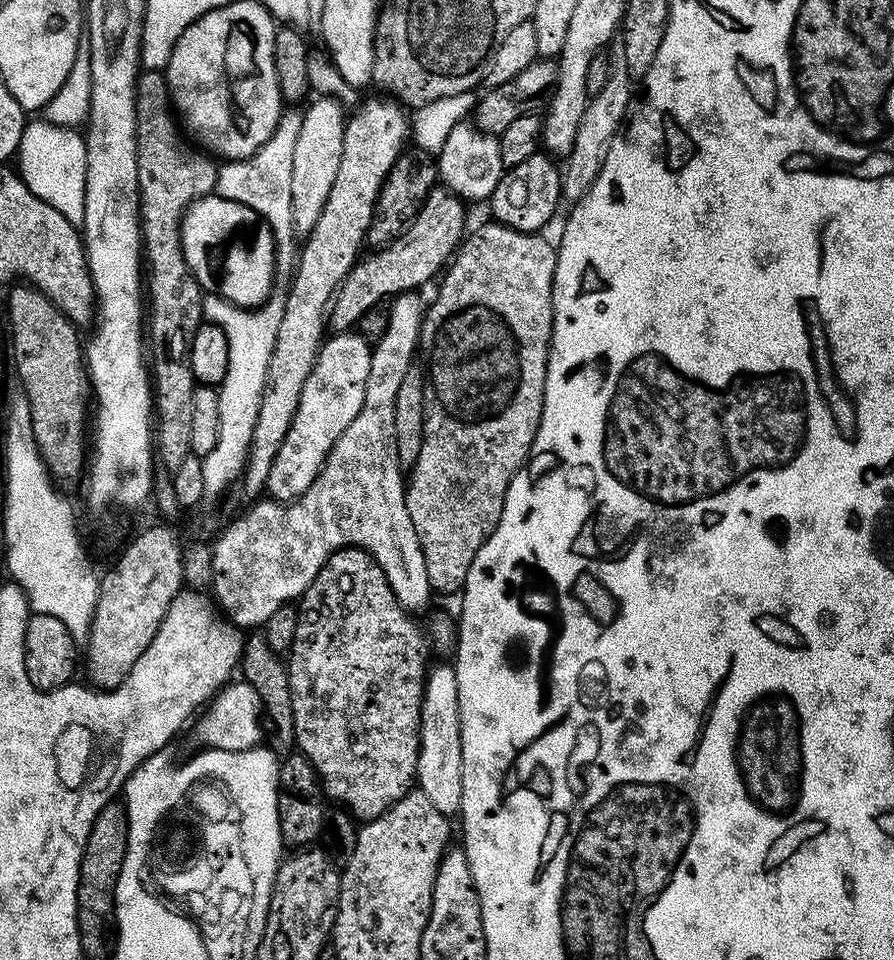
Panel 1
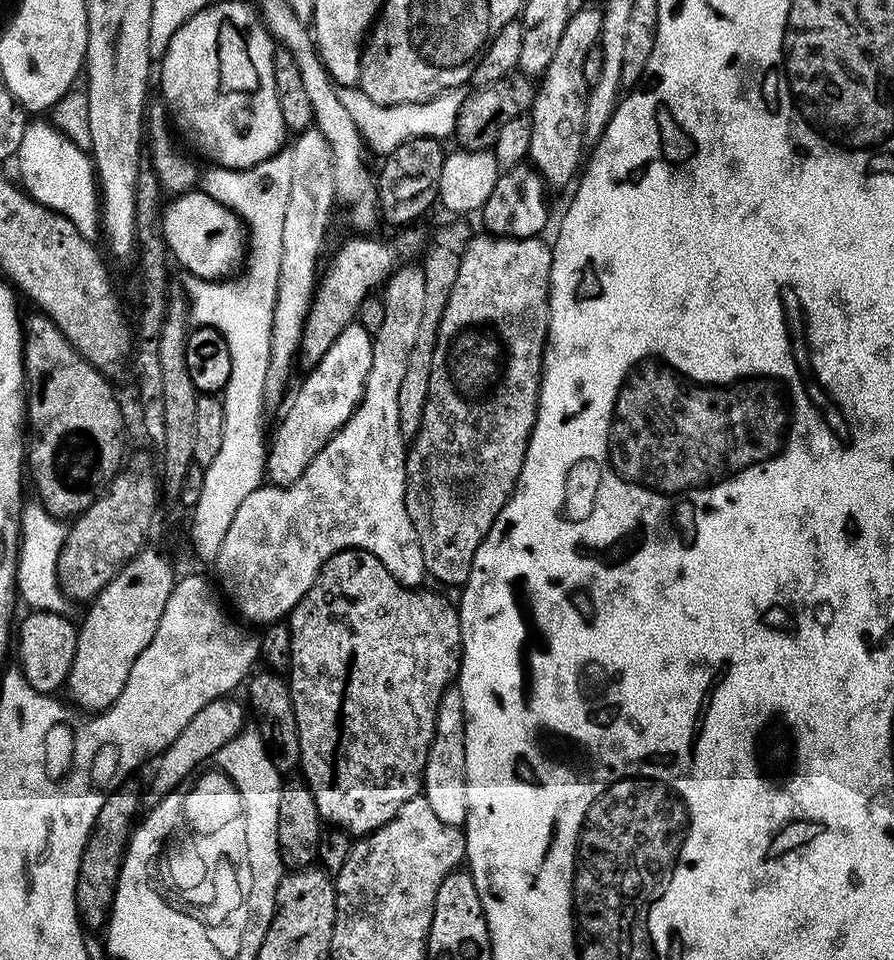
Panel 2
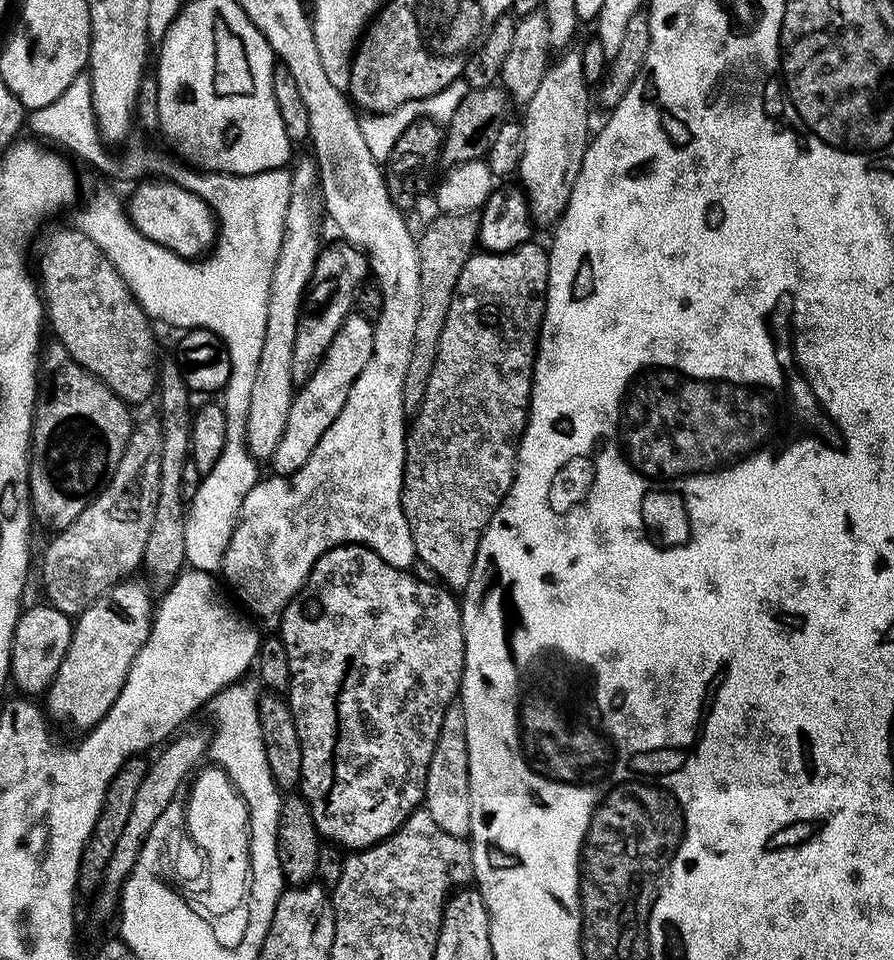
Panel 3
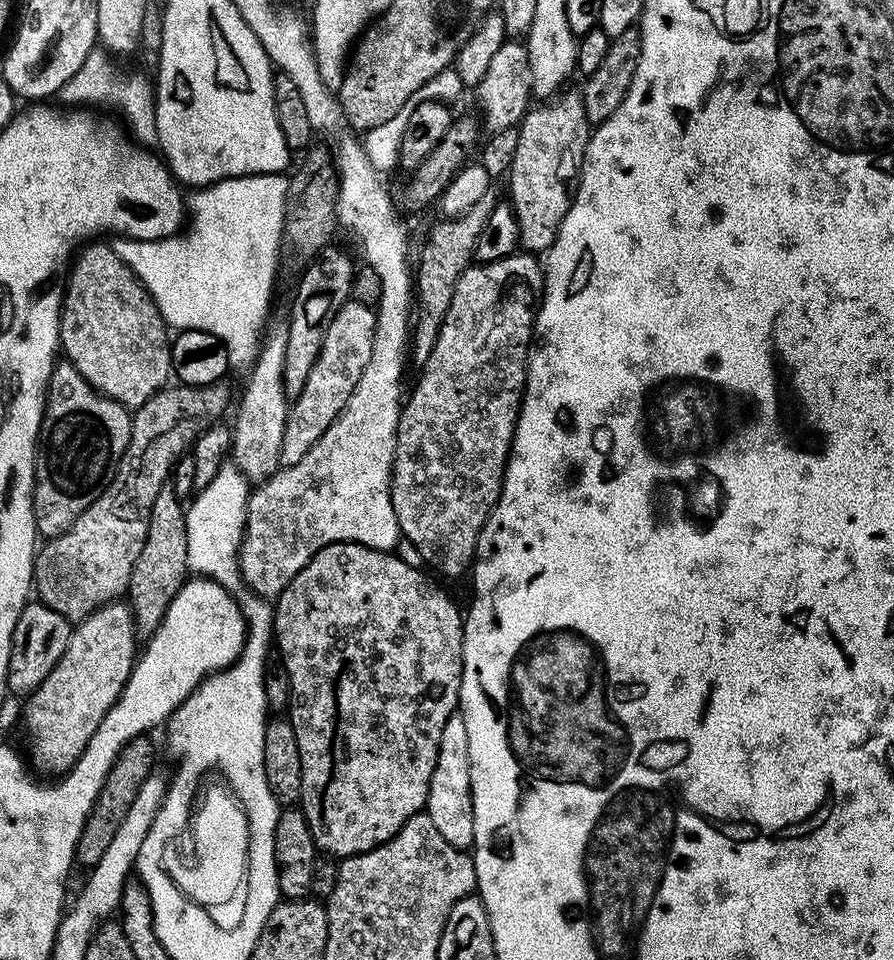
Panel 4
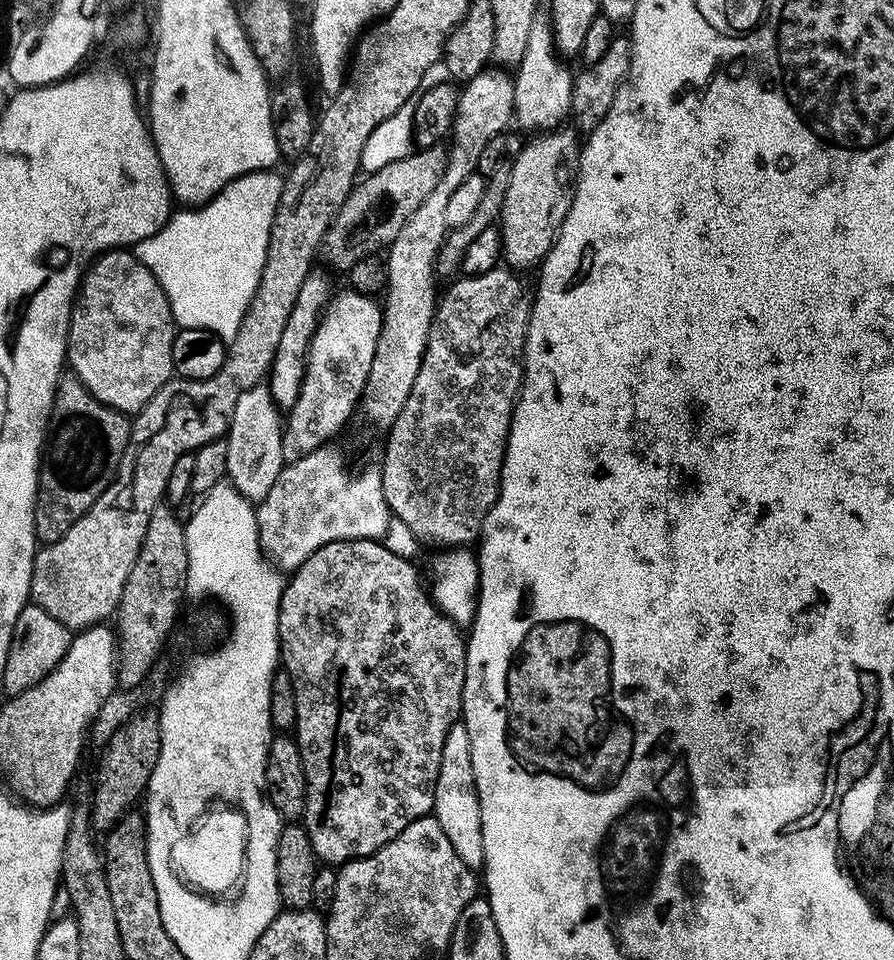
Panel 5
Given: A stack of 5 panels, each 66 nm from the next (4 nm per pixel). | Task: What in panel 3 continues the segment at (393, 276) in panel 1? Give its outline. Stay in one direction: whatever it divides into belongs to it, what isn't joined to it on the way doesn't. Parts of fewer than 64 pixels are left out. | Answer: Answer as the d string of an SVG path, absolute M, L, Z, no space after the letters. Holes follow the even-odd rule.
M340 238L337 241L337 244L325 243L321 247L314 266L314 274L304 292L290 369L290 378L296 386L310 382L326 350L330 350L330 342L334 342L334 334L338 334L345 318L353 315L356 292L370 276L368 257L347 240Z

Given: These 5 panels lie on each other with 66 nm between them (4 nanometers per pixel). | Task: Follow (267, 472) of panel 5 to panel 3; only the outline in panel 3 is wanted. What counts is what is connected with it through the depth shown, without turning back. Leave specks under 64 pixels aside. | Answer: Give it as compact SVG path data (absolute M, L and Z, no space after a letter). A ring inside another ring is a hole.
M311 159L308 160L291 169L292 193L286 206L284 237L268 287L270 298L266 306L266 334L262 338L262 358L258 362L258 375L254 378L254 391L250 394L250 414L246 418L244 435L248 453L257 462L271 461L274 450L278 450L278 441L282 439L282 430L286 430L286 418L290 414L294 395L294 385L290 378L294 337L298 331L298 318L304 301L304 292L314 274L316 259L322 247L322 239L320 240L322 197L317 191L318 168Z

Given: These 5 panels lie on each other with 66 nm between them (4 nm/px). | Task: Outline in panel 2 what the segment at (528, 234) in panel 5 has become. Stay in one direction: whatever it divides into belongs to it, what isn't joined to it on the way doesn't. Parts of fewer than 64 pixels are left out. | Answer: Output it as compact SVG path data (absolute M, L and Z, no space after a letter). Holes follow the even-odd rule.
M577 7L573 11L566 22L566 30L562 30L558 50L554 53L550 66L546 66L536 90L536 97L530 109L532 129L528 160L531 167L540 173L549 189L564 188L568 183L571 185L577 179L586 156L584 127L586 98L590 87L586 82L586 54L590 54L590 50L599 45L603 18L604 13L599 7Z

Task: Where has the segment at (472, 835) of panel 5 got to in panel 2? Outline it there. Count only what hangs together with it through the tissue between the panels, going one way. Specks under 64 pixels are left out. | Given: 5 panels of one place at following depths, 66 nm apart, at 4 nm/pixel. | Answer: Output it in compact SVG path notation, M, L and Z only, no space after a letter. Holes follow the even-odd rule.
M449 686L442 694L436 711L436 733L428 751L424 767L422 794L430 802L434 814L447 824L463 825L468 807L466 806L466 726L464 707L459 687Z

